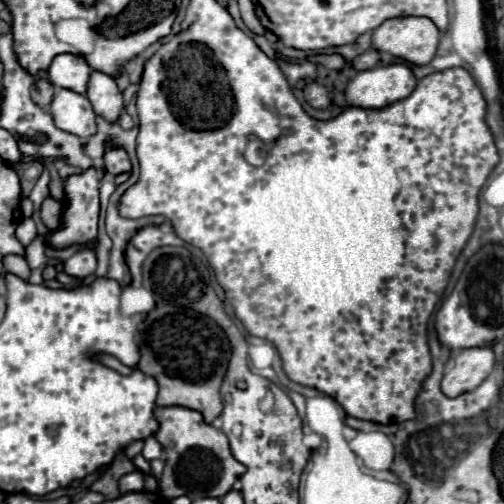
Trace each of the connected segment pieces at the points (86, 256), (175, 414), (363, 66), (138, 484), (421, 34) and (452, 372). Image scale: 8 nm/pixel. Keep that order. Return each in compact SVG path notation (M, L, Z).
M84 248L64 262L64 272L76 278L86 278L96 270L96 252L94 248Z
M182 406L154 408L154 418L158 420L158 430L154 438L166 450L166 466L160 476L160 492L172 500L176 496L188 496L192 500L212 496L222 498L232 490L232 484L246 472L228 446L228 438L222 430L212 428L202 420L202 414Z
M370 48L370 50L366 50L364 54L356 56L356 58L354 58L354 62L352 62L352 66L354 66L356 70L368 70L368 68L376 66L376 64L378 64L378 60L380 60L380 52L378 52L378 50L374 50L374 48Z
M132 472L132 474L124 474L118 482L120 486L120 494L126 494L126 492L140 492L142 486L144 486L144 476L142 472Z
M398 16L378 26L372 42L378 50L400 56L412 64L428 64L436 54L440 30L426 16Z
M488 346L466 348L456 358L452 368L442 378L442 392L450 398L470 392L482 384L482 380L494 368L494 350Z

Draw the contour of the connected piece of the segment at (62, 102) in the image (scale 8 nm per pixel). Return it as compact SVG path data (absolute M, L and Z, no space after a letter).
M56 88L50 102L50 114L60 130L82 138L96 134L96 114L84 94L72 92L68 88Z

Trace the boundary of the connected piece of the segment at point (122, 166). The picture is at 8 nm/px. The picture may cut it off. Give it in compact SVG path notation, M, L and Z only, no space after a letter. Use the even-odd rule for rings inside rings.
M108 142L106 152L104 152L104 164L106 164L106 170L112 174L130 172L130 168L128 168L130 160L128 160L126 150L120 146L110 146L110 142Z

